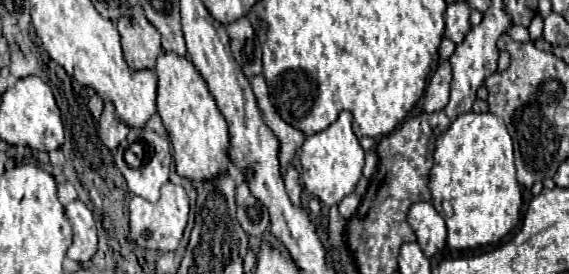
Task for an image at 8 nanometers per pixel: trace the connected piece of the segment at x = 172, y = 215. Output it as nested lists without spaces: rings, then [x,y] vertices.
[[[166,182],[162,186],[162,194],[156,202],[148,202],[140,196],[134,196],[130,200],[130,234],[140,248],[174,252],[182,240],[182,232],[188,222],[188,212],[190,212],[190,200],[188,200],[184,188],[176,186],[172,182]]]

